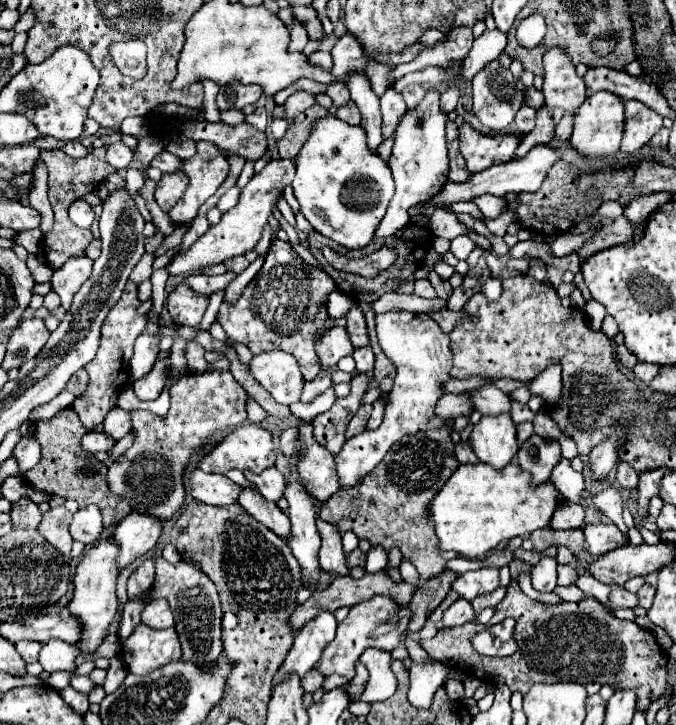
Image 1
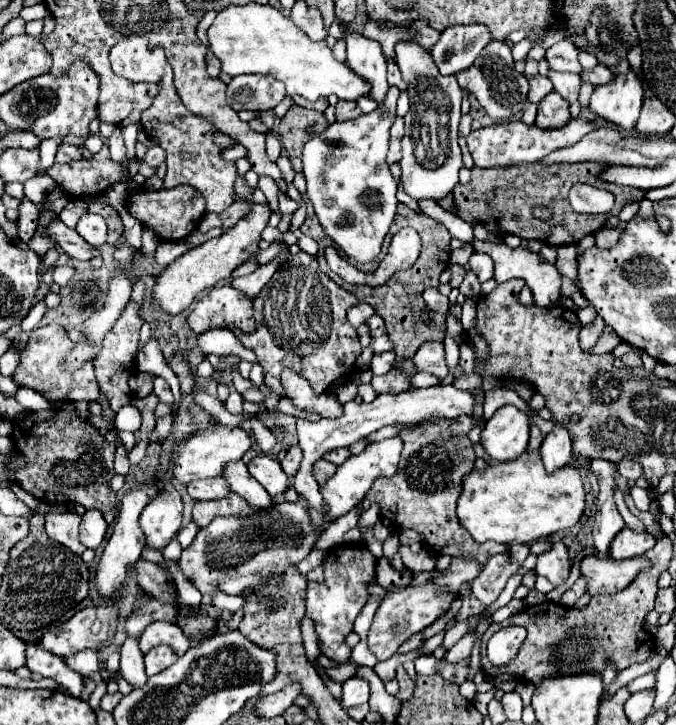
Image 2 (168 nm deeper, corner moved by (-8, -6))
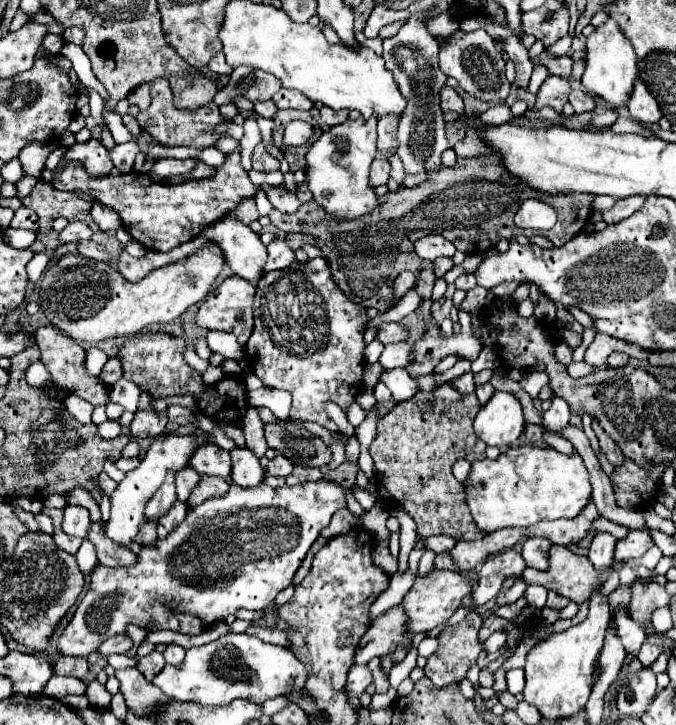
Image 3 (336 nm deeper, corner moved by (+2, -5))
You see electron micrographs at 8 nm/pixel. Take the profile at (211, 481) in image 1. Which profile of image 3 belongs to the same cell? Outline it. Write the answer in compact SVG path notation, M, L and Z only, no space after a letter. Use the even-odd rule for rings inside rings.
M186 466L186 470L180 470L176 474L176 494L178 494L178 500L186 502L190 492L192 492L192 488L198 484L198 480L200 480L200 476L198 476L198 472L194 468Z

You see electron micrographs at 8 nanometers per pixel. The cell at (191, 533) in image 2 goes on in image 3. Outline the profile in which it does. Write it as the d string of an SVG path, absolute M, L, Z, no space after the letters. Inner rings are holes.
M176 500L176 502L174 502L174 506L172 506L172 508L170 508L170 510L168 510L168 512L166 512L158 522L160 522L168 532L170 532L174 526L178 526L178 524L184 520L186 510L188 510L188 508L186 508L186 504L184 504L184 502L180 502L180 500Z

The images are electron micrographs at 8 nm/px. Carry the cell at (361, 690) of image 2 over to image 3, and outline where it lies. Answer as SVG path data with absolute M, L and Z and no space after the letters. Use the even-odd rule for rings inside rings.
M354 664L354 666L350 668L350 672L348 672L348 684L346 684L350 702L352 702L354 706L360 708L360 696L362 696L362 692L366 690L368 684L372 684L372 672L370 672L368 664L364 664L364 666Z

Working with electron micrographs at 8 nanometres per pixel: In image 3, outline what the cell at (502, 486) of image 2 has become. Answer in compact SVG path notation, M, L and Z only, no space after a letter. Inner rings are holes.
M528 444L514 446L502 452L496 460L486 458L472 462L472 472L466 484L466 502L480 532L532 526L540 520L576 518L576 514L590 502L590 494L590 474L578 452L562 454L554 448Z

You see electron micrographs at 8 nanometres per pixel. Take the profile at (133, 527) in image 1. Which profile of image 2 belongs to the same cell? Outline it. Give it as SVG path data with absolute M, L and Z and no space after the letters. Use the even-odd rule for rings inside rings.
M166 485L164 495L150 501L140 515L140 529L146 539L146 549L164 549L170 543L170 539L176 537L180 529L180 521L182 521L182 499L174 489L174 485Z

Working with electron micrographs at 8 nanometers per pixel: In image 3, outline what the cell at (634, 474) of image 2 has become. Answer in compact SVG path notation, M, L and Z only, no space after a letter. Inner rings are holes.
M594 418L594 422L592 422L592 428L594 428L594 432L596 432L596 436L598 436L598 442L600 442L600 450L604 450L604 454L606 454L606 458L614 464L614 466L620 466L622 462L624 462L624 454L622 454L622 450L618 450L618 446L616 446L616 442L602 430L602 426L596 422L596 418Z

